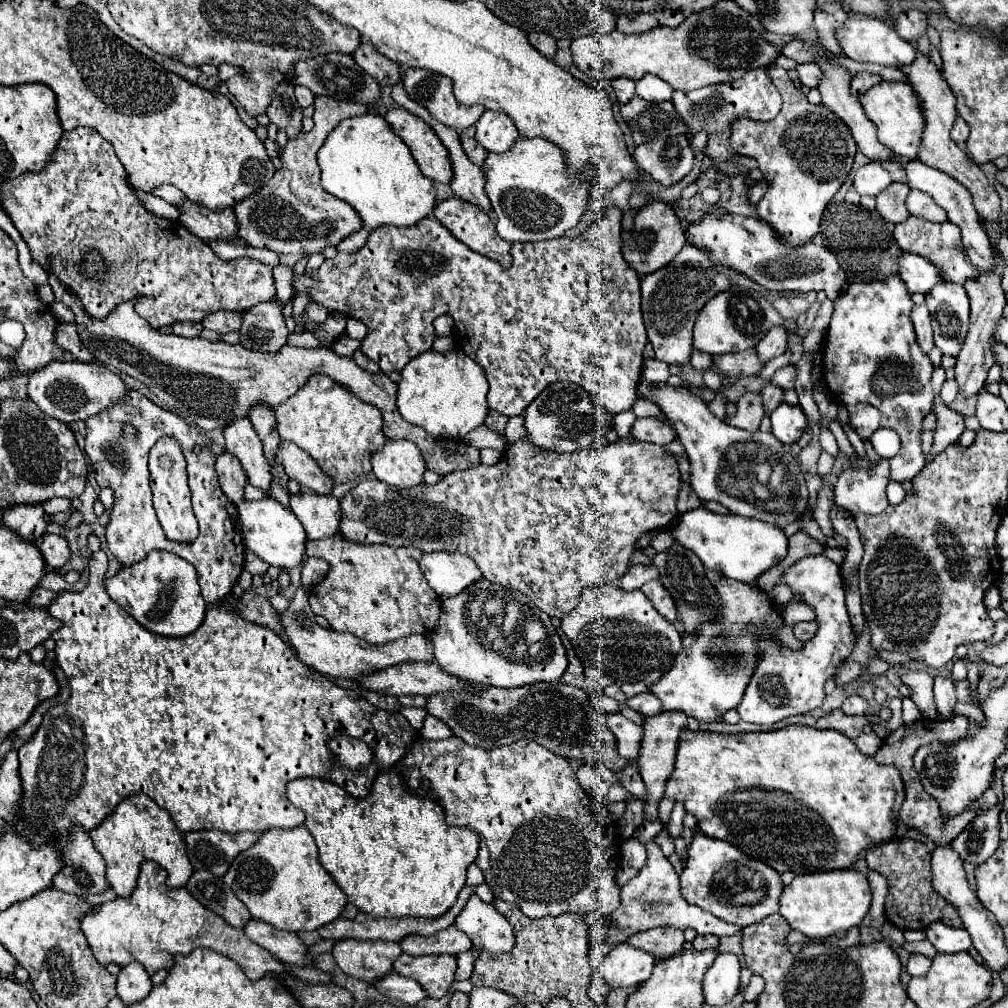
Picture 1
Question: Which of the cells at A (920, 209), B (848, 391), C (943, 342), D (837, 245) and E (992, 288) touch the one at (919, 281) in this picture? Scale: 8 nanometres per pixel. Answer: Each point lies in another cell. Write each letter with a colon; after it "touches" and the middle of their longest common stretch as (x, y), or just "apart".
A: apart
B: touches (903, 284)
C: touches (933, 287)
D: touches (897, 263)
E: apart

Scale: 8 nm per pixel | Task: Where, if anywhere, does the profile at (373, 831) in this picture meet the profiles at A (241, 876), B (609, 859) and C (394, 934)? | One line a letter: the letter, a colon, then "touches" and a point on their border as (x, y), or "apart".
A: touches (322, 866)
B: touches (442, 810)
C: touches (414, 917)

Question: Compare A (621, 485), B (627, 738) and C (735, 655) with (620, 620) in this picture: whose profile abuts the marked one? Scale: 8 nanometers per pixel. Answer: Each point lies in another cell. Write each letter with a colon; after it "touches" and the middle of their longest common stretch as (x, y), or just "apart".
A: touches (582, 590)
B: apart
C: touches (671, 665)

